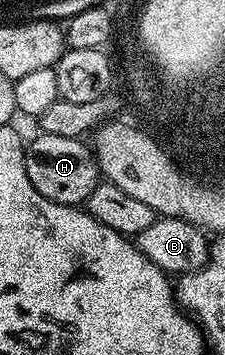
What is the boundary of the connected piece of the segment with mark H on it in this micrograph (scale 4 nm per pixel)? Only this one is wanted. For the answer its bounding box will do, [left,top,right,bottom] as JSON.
[23,133,98,207]

